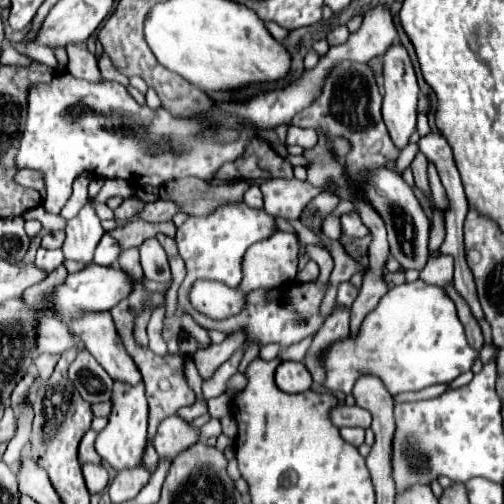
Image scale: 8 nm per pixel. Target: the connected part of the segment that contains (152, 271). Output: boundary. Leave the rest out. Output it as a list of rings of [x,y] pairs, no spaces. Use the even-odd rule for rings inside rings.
[[[149,238],[139,246],[141,252],[141,266],[143,272],[149,280],[157,280],[157,282],[167,282],[171,280],[171,272],[169,272],[169,262],[167,262],[167,254],[163,250],[163,246],[157,242],[157,238]]]

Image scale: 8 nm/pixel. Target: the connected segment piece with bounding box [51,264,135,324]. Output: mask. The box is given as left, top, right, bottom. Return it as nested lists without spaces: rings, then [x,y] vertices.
[[[89,264],[87,268],[69,274],[67,282],[57,288],[57,292],[51,296],[51,302],[55,310],[63,316],[63,320],[69,324],[71,318],[79,316],[81,312],[97,312],[97,310],[111,310],[119,300],[125,300],[131,294],[133,288],[133,278],[117,268],[111,266],[99,266],[99,264]]]

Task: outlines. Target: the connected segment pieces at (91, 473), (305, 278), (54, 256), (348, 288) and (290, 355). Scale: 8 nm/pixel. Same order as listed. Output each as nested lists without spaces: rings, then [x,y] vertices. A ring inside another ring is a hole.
[[[85,464],[83,466],[83,476],[87,482],[87,488],[91,494],[97,494],[101,490],[105,490],[105,486],[109,484],[109,474],[103,466],[97,464]]]
[[[313,260],[309,261],[305,268],[298,272],[296,280],[299,283],[307,283],[317,279],[319,276],[319,267]]]
[[[39,248],[39,250],[37,250],[35,264],[37,264],[37,268],[41,268],[43,272],[51,274],[61,262],[63,262],[63,252],[61,252],[61,250],[45,250],[45,248]]]
[[[343,282],[339,284],[339,294],[337,294],[337,306],[351,306],[353,300],[357,298],[357,290],[349,284],[349,282]]]
[[[312,337],[305,338],[297,344],[293,344],[288,348],[281,349],[278,358],[284,362],[292,360],[296,362],[302,362],[311,346]]]

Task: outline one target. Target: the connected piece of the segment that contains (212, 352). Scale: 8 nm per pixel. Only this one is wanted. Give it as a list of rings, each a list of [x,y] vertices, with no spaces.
[[[235,332],[235,336],[227,336],[221,344],[197,350],[193,354],[193,360],[197,364],[197,370],[199,370],[201,378],[207,380],[219,364],[223,364],[227,358],[231,358],[231,352],[235,352],[235,348],[239,348],[239,344],[243,344],[243,336],[239,336]]]

